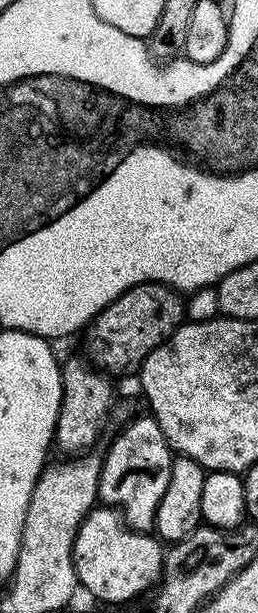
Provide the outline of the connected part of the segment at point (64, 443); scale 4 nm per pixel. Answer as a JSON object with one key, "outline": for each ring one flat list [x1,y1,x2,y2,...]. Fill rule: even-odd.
{"outline":[[79,358,64,361,61,366,63,399,59,405,53,442,56,447,60,446,67,456,82,455,94,447,91,445,98,440,99,433,111,414,111,405,115,402,115,390,111,387,112,379,103,371,95,369,90,362]]}

